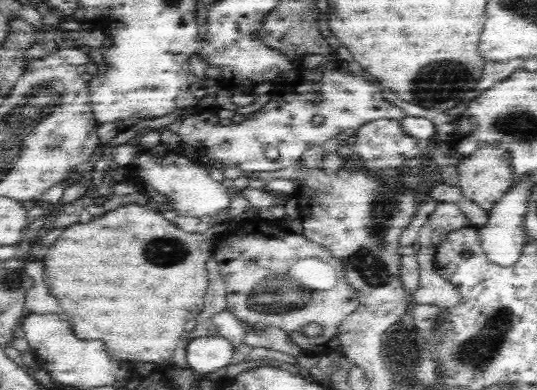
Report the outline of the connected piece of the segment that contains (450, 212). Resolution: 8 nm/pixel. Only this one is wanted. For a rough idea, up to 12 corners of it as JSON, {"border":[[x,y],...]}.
{"border":[[438,202],[427,222],[434,251],[449,232],[469,226],[458,205]]}

